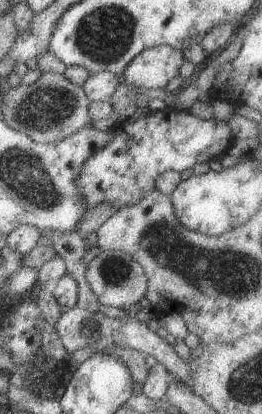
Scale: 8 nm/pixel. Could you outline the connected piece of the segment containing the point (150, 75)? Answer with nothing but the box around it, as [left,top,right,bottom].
[124,45,185,90]

